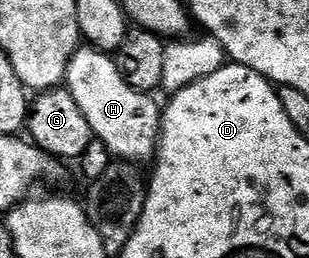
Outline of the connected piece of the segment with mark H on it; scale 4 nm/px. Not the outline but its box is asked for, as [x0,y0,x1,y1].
[64,46,162,162]

